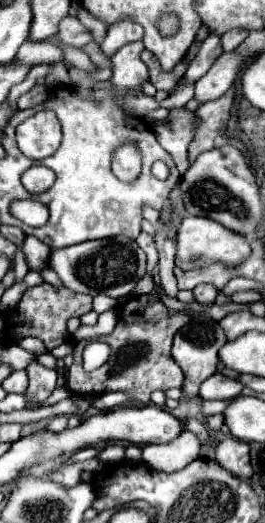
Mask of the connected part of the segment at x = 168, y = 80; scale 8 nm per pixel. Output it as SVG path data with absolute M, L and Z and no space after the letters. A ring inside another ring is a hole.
M202 26L202 28L198 30L198 34L196 34L196 38L194 38L194 44L190 46L188 54L184 56L182 62L178 62L178 66L176 66L172 72L160 70L160 62L156 62L156 56L154 56L152 52L148 52L148 50L142 52L142 60L144 60L144 64L146 64L148 70L150 70L150 82L156 86L156 90L172 90L172 88L178 84L178 80L184 76L186 68L190 66L190 62L192 62L194 56L198 54L200 44L202 44L202 40L206 40L208 34L210 34L208 26Z

